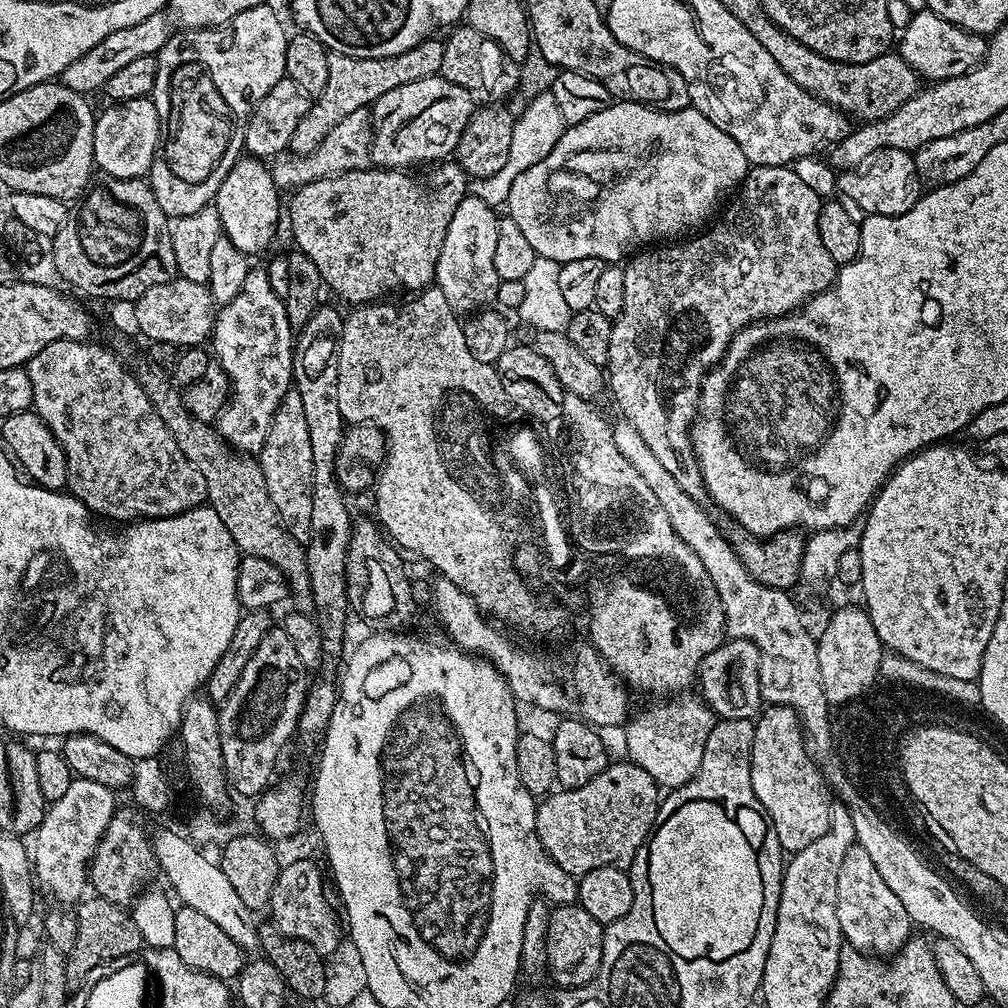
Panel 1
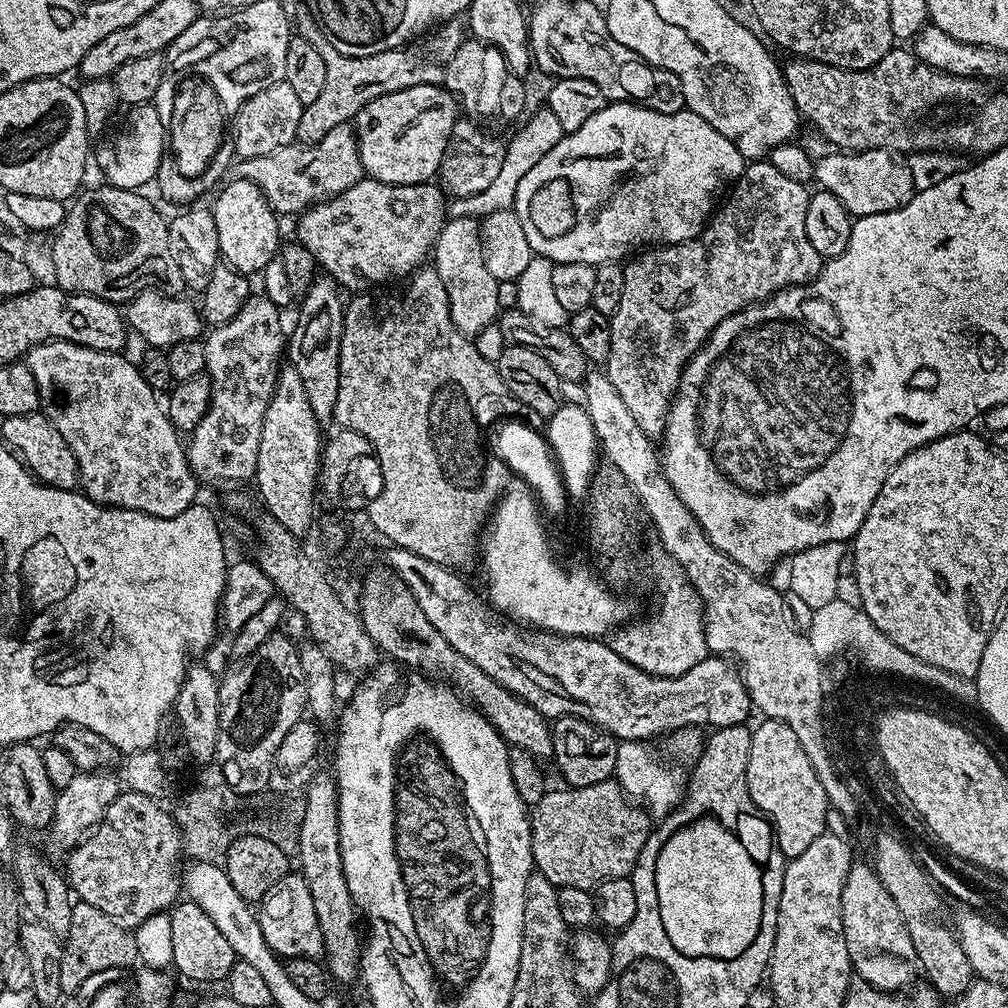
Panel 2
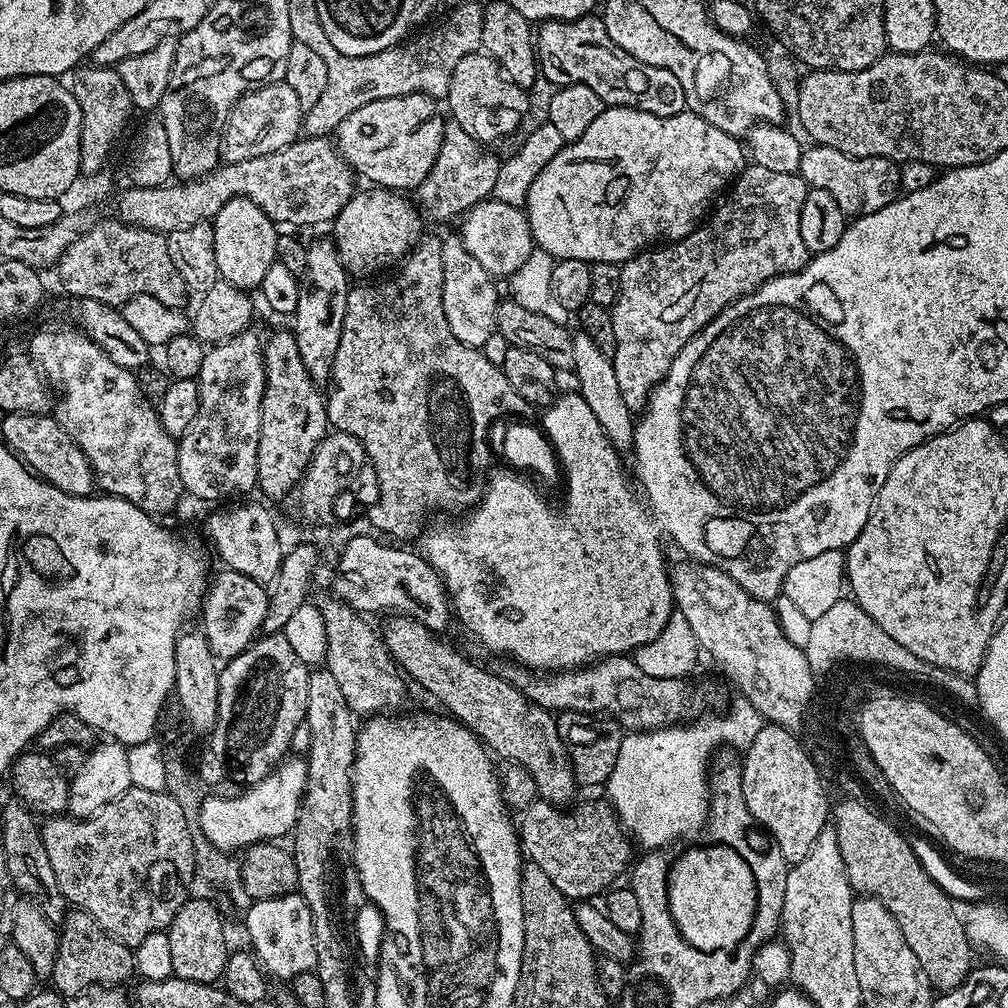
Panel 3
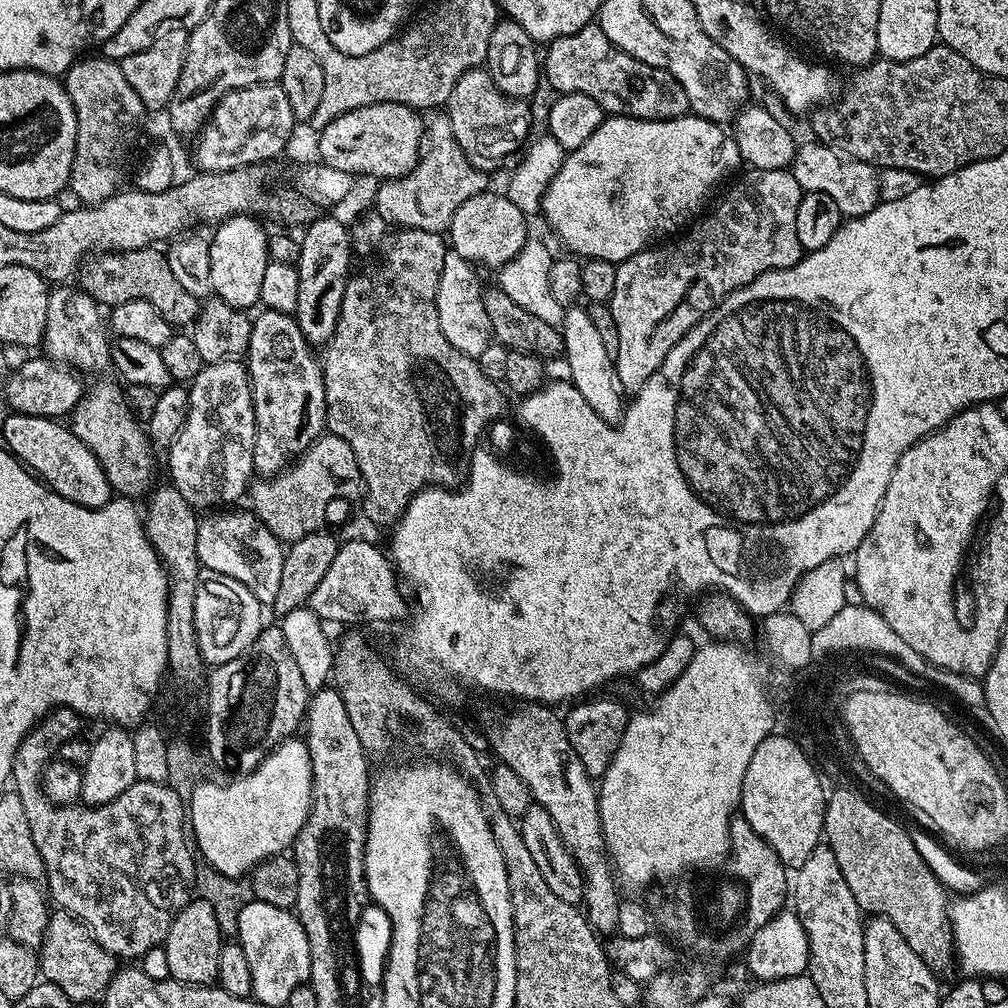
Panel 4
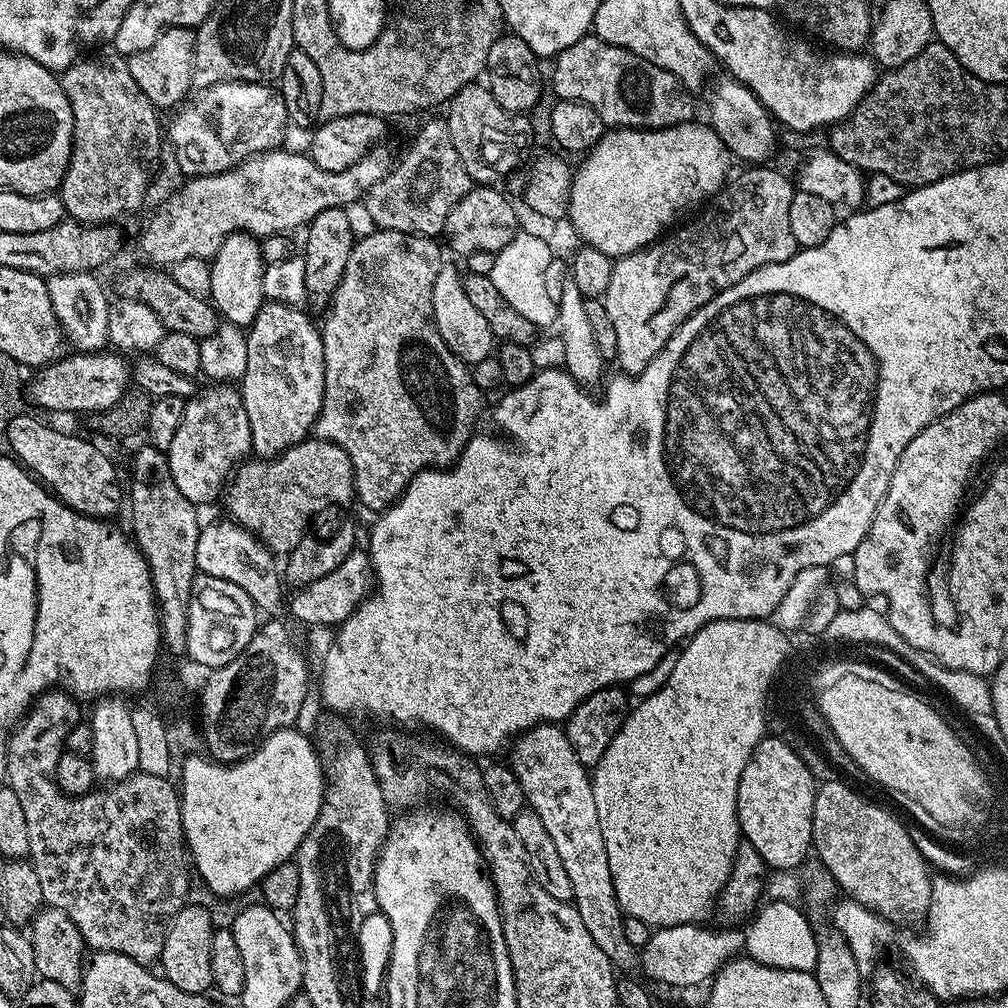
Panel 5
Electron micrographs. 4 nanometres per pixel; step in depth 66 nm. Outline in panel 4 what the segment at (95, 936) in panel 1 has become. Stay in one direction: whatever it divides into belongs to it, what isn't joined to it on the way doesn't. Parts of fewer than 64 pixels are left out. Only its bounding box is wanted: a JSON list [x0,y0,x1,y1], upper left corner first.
[38,910,117,1005]

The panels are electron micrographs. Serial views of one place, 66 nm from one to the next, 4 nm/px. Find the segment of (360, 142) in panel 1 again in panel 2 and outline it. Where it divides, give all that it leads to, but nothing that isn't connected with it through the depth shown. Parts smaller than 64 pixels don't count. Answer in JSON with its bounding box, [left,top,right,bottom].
[235,123,366,217]

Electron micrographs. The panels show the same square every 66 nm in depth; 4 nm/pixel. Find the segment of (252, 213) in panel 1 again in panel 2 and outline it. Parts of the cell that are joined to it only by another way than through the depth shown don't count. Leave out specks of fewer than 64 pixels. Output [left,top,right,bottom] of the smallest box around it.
[211,178,282,273]

